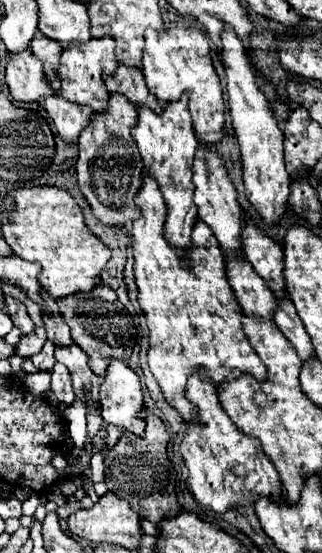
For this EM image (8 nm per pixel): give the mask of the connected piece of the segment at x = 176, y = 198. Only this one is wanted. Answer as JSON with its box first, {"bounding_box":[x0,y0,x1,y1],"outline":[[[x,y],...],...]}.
{"bounding_box":[131,98,199,248],"outline":[[[181,98],[179,102],[167,102],[161,114],[147,110],[147,106],[137,106],[137,124],[131,130],[131,136],[137,142],[139,154],[143,158],[145,170],[157,178],[157,184],[163,192],[167,204],[167,222],[165,222],[164,236],[171,246],[187,248],[191,246],[191,230],[195,224],[197,208],[193,204],[193,156],[199,146],[191,116],[187,110],[187,100]]]}

